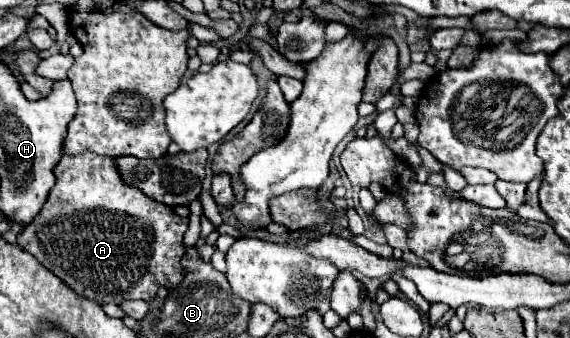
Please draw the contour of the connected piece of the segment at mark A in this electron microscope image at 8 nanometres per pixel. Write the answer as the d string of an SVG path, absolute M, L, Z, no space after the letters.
M62 152L60 162L54 166L54 174L56 186L50 190L42 212L32 220L32 224L28 224L28 228L22 230L22 234L18 232L18 246L22 250L30 252L76 294L94 302L120 304L136 298L150 300L156 296L160 286L174 288L182 280L182 234L188 230L188 218L176 216L174 208L148 198L142 190L136 190L136 186L128 186L116 170L116 158L92 152L78 156Z

